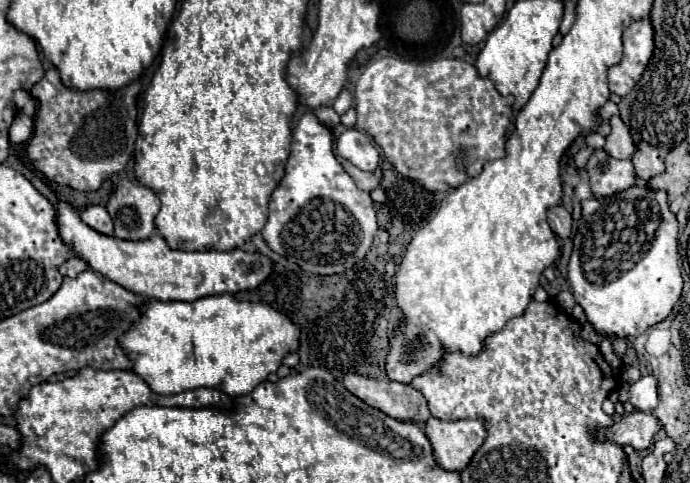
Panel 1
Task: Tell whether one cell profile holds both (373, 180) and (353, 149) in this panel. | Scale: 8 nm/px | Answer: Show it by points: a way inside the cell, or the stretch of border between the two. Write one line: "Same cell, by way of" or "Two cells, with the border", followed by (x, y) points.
Two cells, with the border (338, 157), (349, 160), (360, 170), (368, 172), (380, 170)

